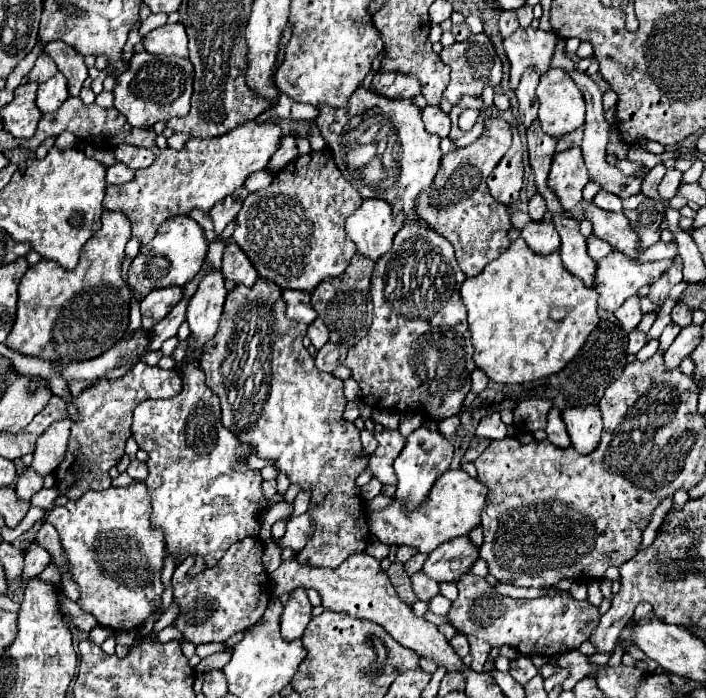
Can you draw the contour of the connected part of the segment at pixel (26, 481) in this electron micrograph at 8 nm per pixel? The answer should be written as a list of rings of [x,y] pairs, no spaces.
[[[24,470],[18,480],[16,480],[16,494],[22,498],[22,500],[30,500],[32,494],[36,494],[40,488],[42,488],[42,476],[40,474],[34,474],[34,470]]]

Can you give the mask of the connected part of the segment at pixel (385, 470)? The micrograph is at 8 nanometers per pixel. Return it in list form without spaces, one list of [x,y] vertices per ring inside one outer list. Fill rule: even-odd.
[[[376,424],[376,440],[378,440],[378,448],[372,454],[368,468],[372,470],[372,474],[382,482],[382,484],[398,484],[396,474],[394,474],[394,460],[398,458],[398,454],[402,452],[402,448],[406,446],[406,438],[398,432],[398,430],[390,430],[384,428],[380,424]]]

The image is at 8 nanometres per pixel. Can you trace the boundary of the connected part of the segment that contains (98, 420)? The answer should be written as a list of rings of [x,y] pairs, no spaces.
[[[138,362],[126,376],[118,380],[102,380],[90,388],[86,388],[78,398],[74,398],[74,406],[80,412],[80,420],[72,422],[72,432],[70,432],[70,442],[68,442],[68,452],[64,462],[56,470],[56,480],[62,496],[68,496],[70,500],[78,500],[84,492],[88,490],[106,490],[110,488],[110,476],[108,470],[118,464],[118,460],[124,456],[124,444],[132,436],[130,426],[132,426],[132,410],[148,398],[172,398],[182,390],[182,378],[176,370],[162,370],[158,366],[148,366],[144,362]]]

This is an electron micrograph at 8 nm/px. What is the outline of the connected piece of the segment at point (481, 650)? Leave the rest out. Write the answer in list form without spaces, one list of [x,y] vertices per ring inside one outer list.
[[[474,574],[462,576],[456,586],[458,598],[452,602],[452,608],[448,610],[446,618],[458,632],[468,638],[472,670],[484,670],[486,658],[494,646],[508,644],[526,656],[564,654],[586,642],[600,622],[598,608],[588,606],[586,602],[578,602],[566,592],[558,592],[554,596],[548,594],[534,600],[514,600],[498,594],[494,586]]]

